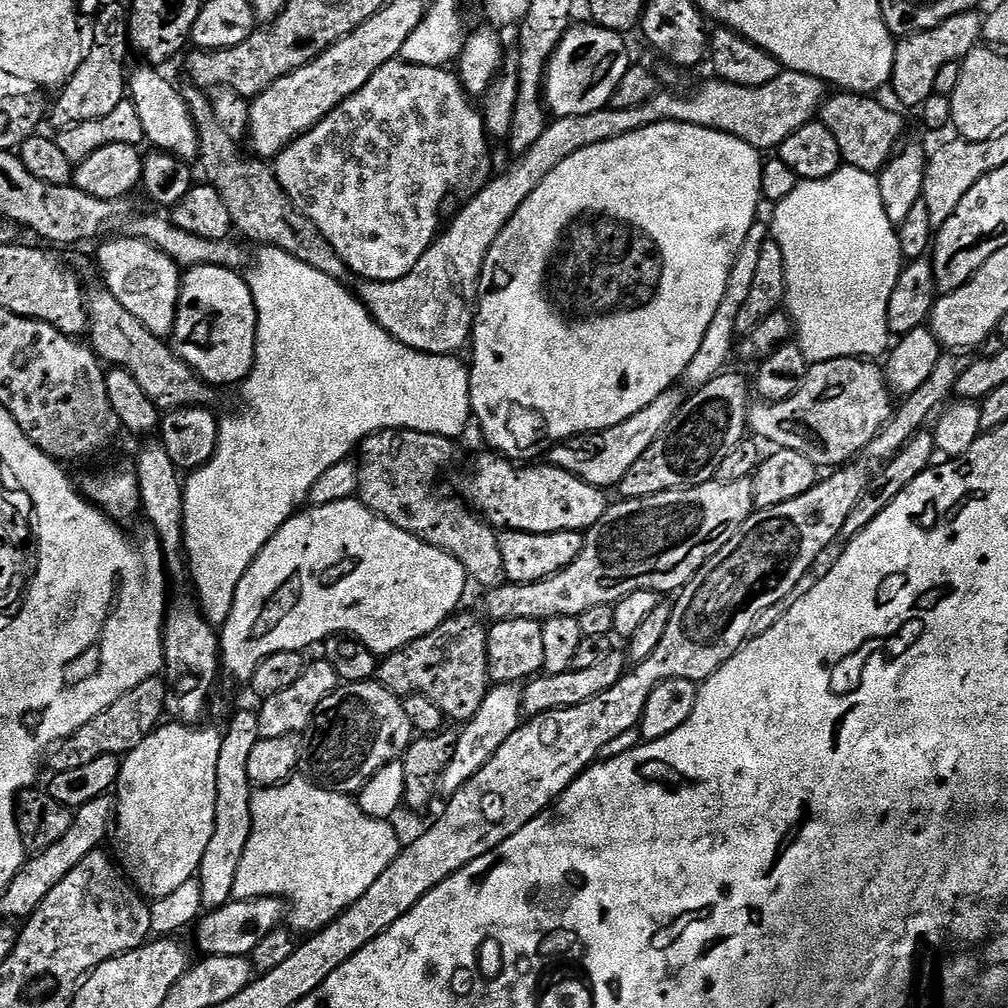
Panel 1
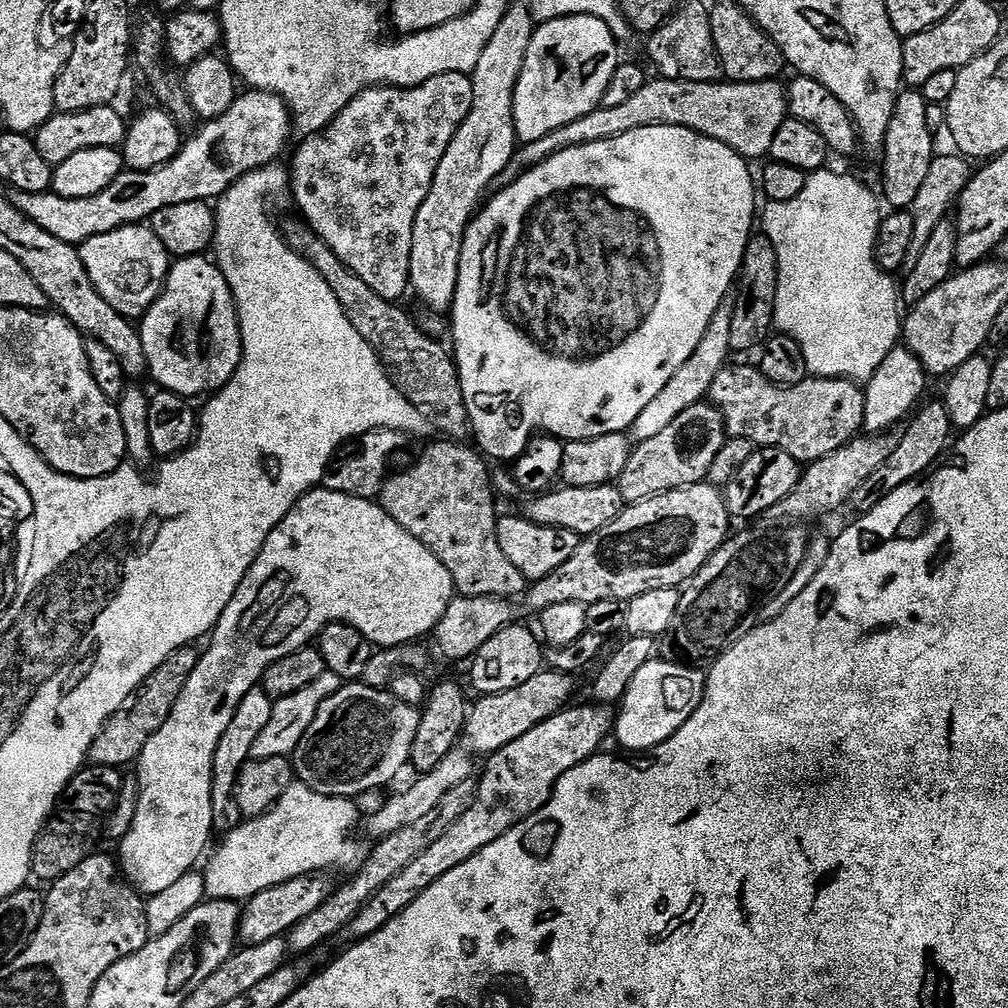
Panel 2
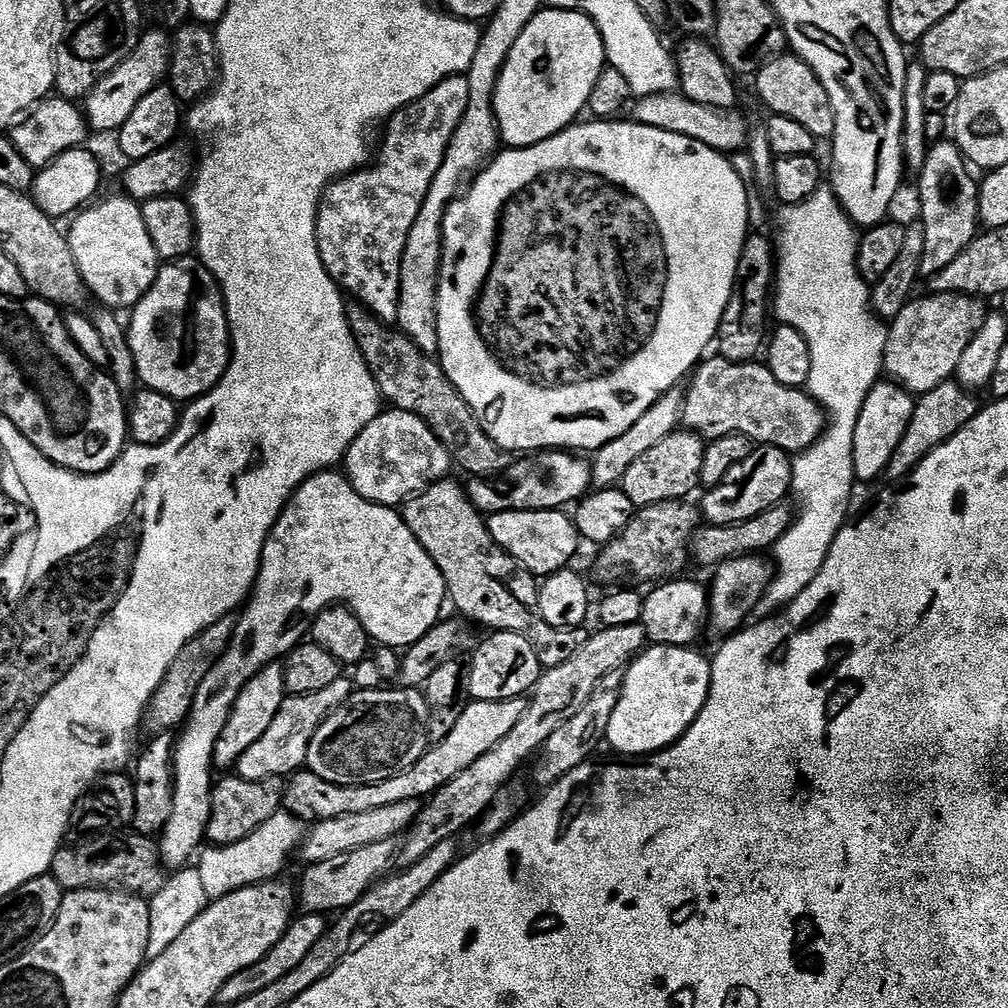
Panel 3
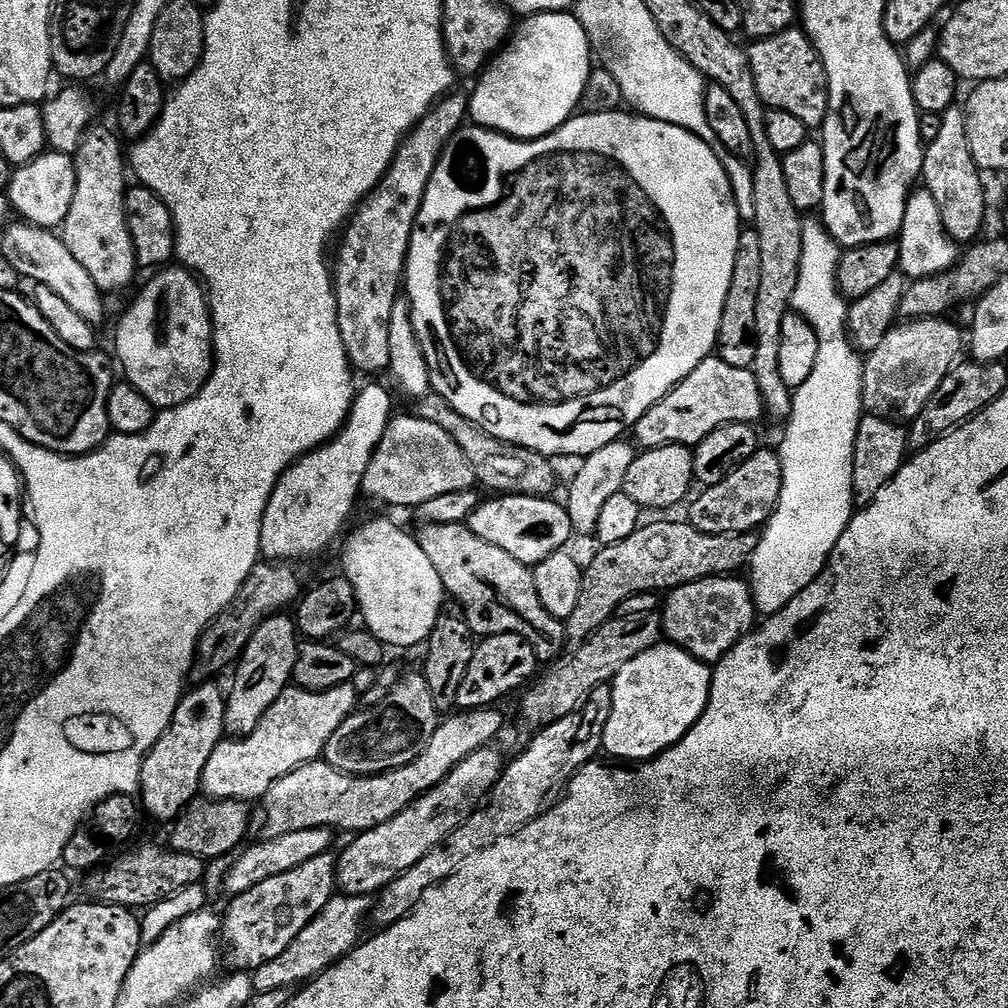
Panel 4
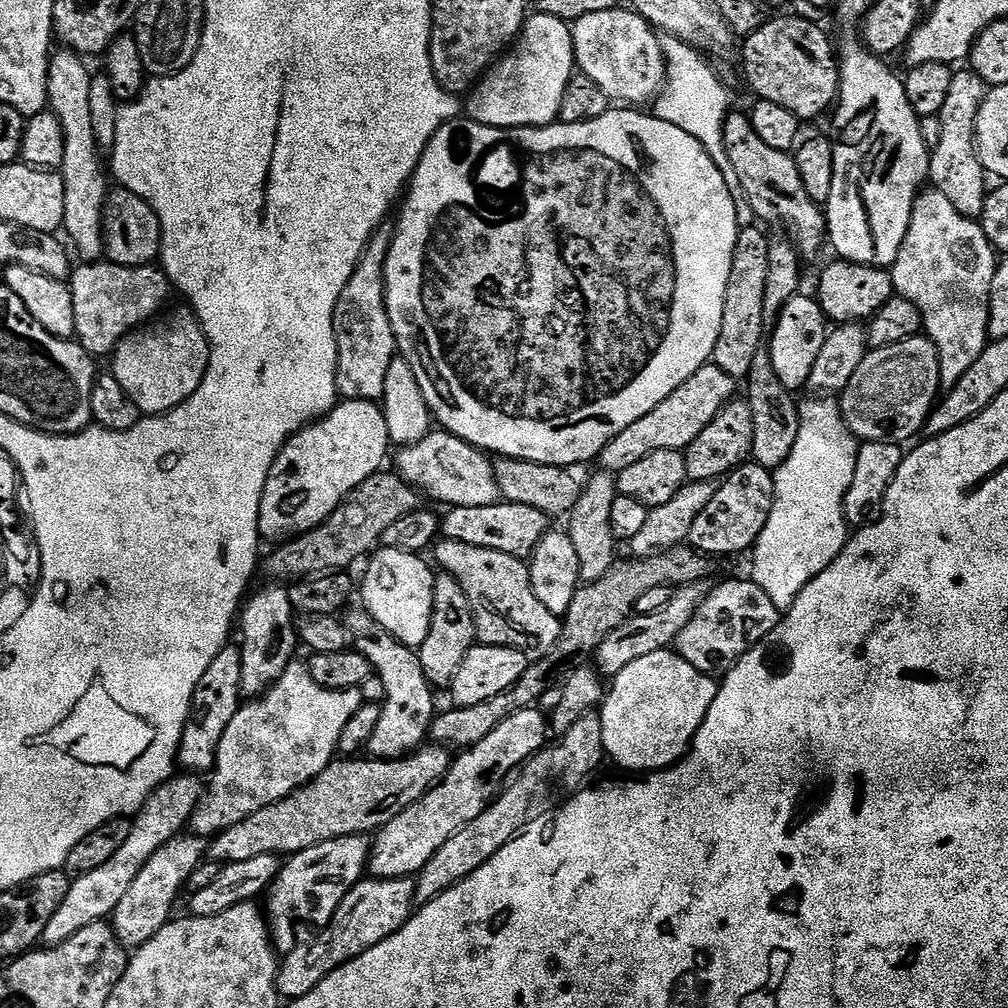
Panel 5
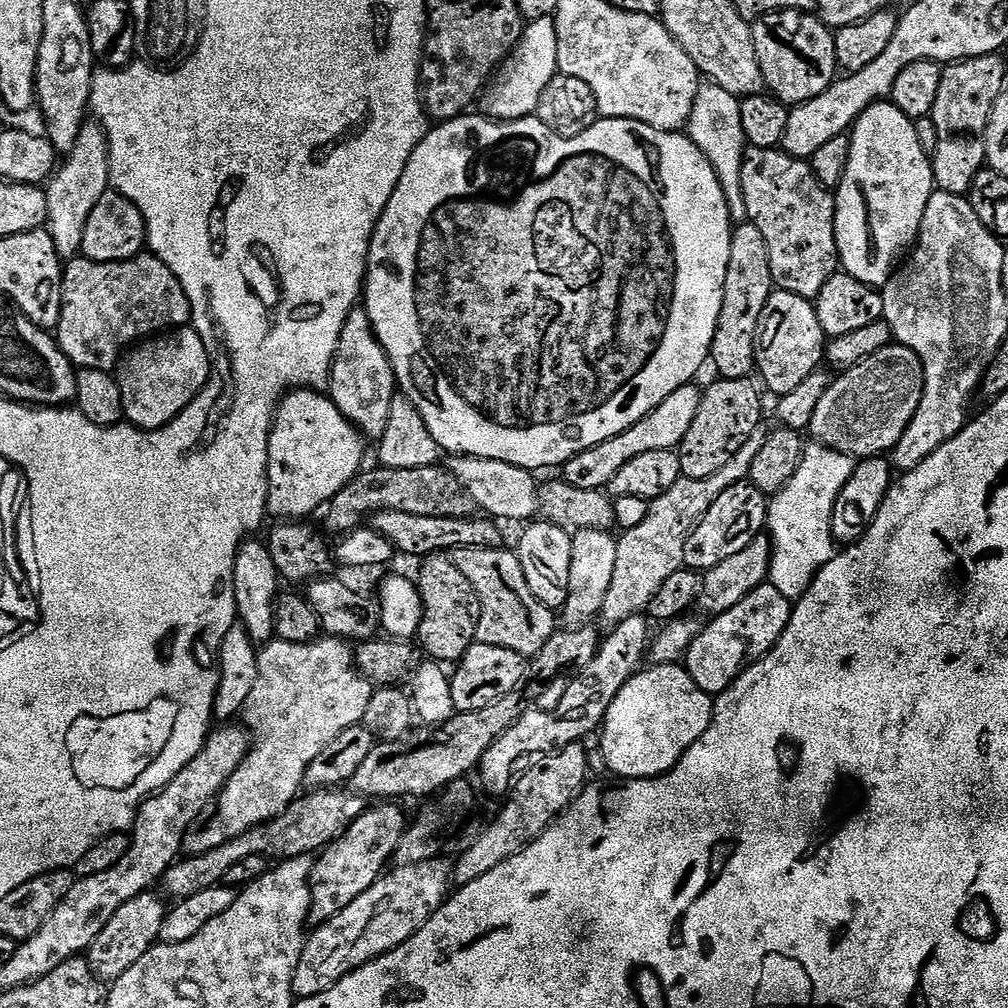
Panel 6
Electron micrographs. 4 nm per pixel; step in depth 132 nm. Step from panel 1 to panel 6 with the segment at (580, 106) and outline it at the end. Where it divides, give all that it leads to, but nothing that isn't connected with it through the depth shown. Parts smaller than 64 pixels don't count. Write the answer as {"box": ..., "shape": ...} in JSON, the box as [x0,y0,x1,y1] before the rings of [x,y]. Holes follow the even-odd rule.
{"box":[478,19,558,122],"shape":[[[555,19],[531,21],[525,27],[511,56],[488,81],[478,100],[479,111],[488,119],[497,122],[520,120],[524,116],[533,115],[538,106],[538,98],[542,98],[542,90],[546,90],[546,86],[550,86],[552,79],[558,75],[557,62],[558,40]]]}

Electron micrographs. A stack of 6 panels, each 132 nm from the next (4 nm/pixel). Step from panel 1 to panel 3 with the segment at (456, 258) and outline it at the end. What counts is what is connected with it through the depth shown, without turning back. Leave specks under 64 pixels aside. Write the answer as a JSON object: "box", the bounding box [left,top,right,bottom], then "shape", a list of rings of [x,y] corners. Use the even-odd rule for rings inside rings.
{"box":[631,91,749,154],"shape":[[[679,91],[663,92],[641,96],[631,105],[631,119],[642,126],[650,126],[658,130],[666,130],[670,134],[682,134],[686,138],[694,138],[716,152],[736,154],[745,147],[748,139],[749,125],[739,116],[739,111],[714,106],[702,106]]]}

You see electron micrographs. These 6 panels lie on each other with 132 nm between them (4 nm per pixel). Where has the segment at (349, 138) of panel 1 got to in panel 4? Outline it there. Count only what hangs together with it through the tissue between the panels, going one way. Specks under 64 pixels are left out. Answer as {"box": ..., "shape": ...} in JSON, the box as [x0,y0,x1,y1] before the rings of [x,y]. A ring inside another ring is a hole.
{"box":[334,94,470,373],"shape":[[[449,94],[438,100],[432,111],[405,136],[382,182],[353,212],[342,234],[344,245],[337,250],[336,260],[334,256],[338,330],[346,346],[348,362],[357,373],[380,372],[388,368],[390,314],[402,292],[408,243],[416,229],[416,215],[445,146],[470,116],[469,97],[456,95]]]}

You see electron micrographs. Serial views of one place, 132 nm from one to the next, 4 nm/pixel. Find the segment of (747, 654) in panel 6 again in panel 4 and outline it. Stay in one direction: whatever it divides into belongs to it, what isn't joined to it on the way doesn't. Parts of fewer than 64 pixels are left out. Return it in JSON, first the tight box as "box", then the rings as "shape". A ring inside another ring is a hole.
{"box":[662,575,758,666],"shape":[[[735,575],[711,576],[686,586],[678,586],[662,600],[662,619],[667,643],[686,650],[694,658],[712,666],[758,624],[752,590]]]}

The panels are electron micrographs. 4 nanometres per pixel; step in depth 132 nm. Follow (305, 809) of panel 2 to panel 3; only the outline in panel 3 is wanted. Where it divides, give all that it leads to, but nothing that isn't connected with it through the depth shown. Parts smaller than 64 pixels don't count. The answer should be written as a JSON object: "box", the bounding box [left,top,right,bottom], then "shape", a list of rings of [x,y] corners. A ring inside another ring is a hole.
{"box":[198,810,305,900],"shape":[[[281,810],[262,826],[258,826],[258,830],[242,838],[242,842],[205,847],[199,853],[198,867],[206,894],[212,900],[217,900],[251,884],[275,881],[279,877],[276,875],[287,866],[288,855],[291,852],[293,855],[299,849],[305,831],[305,825],[292,813]]]}

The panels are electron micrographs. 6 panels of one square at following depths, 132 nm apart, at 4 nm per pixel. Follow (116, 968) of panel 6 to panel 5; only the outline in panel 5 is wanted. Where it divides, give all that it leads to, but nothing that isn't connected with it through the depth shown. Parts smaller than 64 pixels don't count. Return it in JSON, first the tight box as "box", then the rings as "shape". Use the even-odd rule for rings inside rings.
{"box":[110,834,206,950],"shape":[[[181,834],[175,836],[166,846],[154,853],[150,862],[142,866],[138,878],[126,890],[122,902],[113,910],[110,923],[116,932],[118,942],[125,950],[135,950],[150,942],[158,930],[162,930],[173,919],[172,907],[180,896],[180,887],[183,889],[188,879],[199,868],[206,856],[206,844],[201,837],[195,834]]]}

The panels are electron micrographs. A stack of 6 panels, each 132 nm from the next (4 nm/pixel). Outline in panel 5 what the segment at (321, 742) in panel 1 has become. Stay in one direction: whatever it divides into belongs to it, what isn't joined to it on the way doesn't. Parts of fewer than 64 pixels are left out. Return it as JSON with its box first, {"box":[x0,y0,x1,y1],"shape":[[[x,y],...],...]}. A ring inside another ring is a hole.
{"box":[342,607,438,760],"shape":[[[363,607],[354,608],[343,613],[342,623],[348,631],[349,641],[358,646],[358,651],[368,659],[375,676],[382,678],[384,687],[378,726],[374,726],[374,734],[370,734],[366,752],[378,760],[399,760],[417,751],[429,739],[432,721],[438,712],[436,700],[432,697],[434,689],[422,670],[419,655],[398,642],[394,634],[378,626],[376,619]]]}

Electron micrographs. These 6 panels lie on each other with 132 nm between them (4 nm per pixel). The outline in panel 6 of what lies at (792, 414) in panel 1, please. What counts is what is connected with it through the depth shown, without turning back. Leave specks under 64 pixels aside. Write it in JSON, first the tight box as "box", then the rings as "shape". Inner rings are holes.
{"box":[562,383,701,492],"shape":[[[695,383],[683,384],[674,394],[670,394],[650,414],[646,414],[634,426],[622,430],[614,438],[606,442],[598,442],[598,446],[590,446],[590,450],[582,450],[574,458],[570,458],[562,466],[562,479],[578,490],[594,490],[595,492],[607,489],[610,478],[626,466],[634,458],[646,454],[650,450],[676,450],[686,438],[686,430],[698,415],[701,389]]]}

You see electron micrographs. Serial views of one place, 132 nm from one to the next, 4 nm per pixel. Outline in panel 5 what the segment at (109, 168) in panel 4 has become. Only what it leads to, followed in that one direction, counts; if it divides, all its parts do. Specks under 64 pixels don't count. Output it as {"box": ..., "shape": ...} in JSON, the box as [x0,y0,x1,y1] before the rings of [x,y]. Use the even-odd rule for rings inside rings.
{"box":[48,47,110,262],"shape":[[[61,47],[51,53],[48,62],[48,108],[62,122],[62,134],[66,138],[66,154],[62,154],[62,166],[58,170],[64,179],[66,210],[63,231],[72,239],[71,247],[84,262],[96,262],[105,255],[104,201],[110,191],[106,175],[106,160],[94,138],[94,126],[90,119],[90,82],[93,73],[88,72],[85,57],[70,48]]]}

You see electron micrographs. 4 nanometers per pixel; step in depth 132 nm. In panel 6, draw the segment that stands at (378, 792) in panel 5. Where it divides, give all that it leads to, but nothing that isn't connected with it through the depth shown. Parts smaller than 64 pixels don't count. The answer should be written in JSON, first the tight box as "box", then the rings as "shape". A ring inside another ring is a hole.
{"box":[159,790,366,901],"shape":[[[312,790],[307,794],[293,800],[286,811],[278,814],[278,818],[269,820],[267,824],[254,826],[246,830],[246,834],[214,850],[206,850],[206,854],[177,859],[160,877],[159,891],[169,901],[185,900],[190,898],[190,894],[199,894],[201,890],[217,887],[223,881],[226,870],[242,862],[242,858],[260,856],[269,862],[279,862],[319,853],[366,811],[365,797],[357,796],[351,790]]]}

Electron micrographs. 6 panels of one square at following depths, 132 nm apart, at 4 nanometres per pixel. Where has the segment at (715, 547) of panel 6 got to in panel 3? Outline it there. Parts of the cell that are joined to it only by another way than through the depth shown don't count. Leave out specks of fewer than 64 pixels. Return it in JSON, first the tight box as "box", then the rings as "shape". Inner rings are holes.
{"box":[702,444,793,525],"shape":[[[769,444],[753,447],[750,458],[740,463],[739,468],[718,486],[707,489],[703,494],[702,516],[709,525],[737,524],[746,522],[785,499],[792,492],[793,457]]]}

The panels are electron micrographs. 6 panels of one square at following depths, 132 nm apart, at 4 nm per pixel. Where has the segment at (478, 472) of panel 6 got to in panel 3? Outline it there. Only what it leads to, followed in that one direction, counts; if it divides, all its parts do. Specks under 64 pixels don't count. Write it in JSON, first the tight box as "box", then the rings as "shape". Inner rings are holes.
{"box":[342,407,453,508],"shape":[[[394,407],[381,411],[374,422],[354,438],[342,461],[342,471],[354,490],[362,494],[362,498],[387,508],[407,504],[431,484],[445,479],[453,468],[452,455],[442,446],[434,430],[430,430],[422,418]]]}

